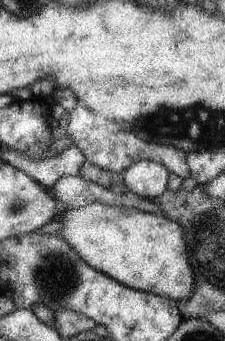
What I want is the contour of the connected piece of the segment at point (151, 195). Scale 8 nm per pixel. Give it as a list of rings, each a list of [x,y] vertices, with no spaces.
[[[144,159],[135,162],[121,175],[128,191],[145,199],[155,199],[167,189],[170,172],[163,164]]]

